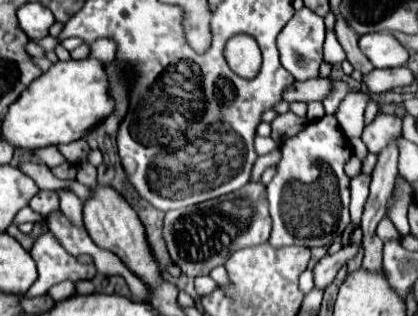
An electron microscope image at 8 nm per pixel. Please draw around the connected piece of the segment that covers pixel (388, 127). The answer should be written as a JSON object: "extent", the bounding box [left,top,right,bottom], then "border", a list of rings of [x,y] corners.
{"extent":[363,114,401,156],"border":[[[377,114],[373,124],[365,126],[363,130],[363,142],[375,156],[379,156],[379,150],[387,148],[387,144],[391,144],[391,138],[397,136],[401,136],[401,118],[391,114]]]}

